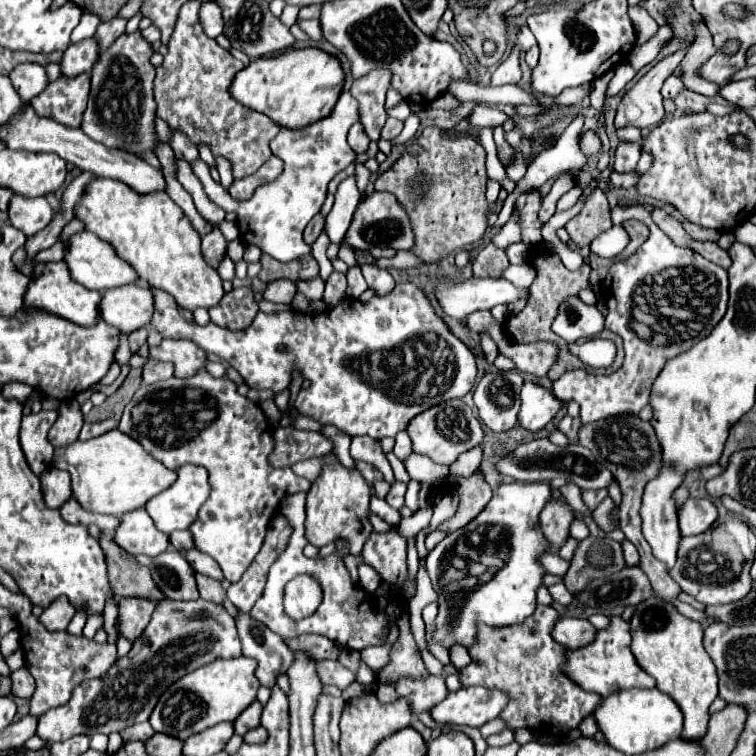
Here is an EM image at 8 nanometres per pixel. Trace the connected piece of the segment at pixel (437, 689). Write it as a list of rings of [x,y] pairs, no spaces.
[[[430,676],[426,680],[402,678],[396,688],[380,684],[376,698],[380,700],[380,704],[390,704],[392,700],[404,698],[410,704],[412,714],[420,714],[434,708],[440,700],[444,700],[446,694],[448,688],[444,684],[444,676]]]

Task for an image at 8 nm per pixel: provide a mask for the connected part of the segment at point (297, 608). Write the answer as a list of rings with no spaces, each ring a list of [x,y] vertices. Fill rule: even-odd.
[[[296,576],[288,586],[286,586],[286,596],[284,596],[284,608],[288,616],[294,618],[304,618],[316,612],[318,604],[322,600],[322,590],[316,580],[310,576]]]

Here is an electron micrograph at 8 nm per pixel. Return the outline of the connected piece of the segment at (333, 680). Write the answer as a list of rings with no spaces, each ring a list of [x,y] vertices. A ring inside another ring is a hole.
[[[314,660],[314,662],[322,684],[332,684],[344,690],[354,682],[354,674],[348,668],[344,668],[338,660]]]

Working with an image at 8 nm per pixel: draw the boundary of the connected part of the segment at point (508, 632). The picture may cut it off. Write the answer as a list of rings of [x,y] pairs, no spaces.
[[[538,606],[536,612],[514,628],[478,628],[478,644],[472,646],[472,662],[460,670],[464,686],[500,688],[510,696],[508,706],[500,714],[510,730],[530,728],[542,734],[566,736],[578,728],[586,716],[592,716],[602,696],[586,692],[562,670],[566,662],[566,648],[552,638],[552,628],[558,622],[558,612],[552,606]]]

